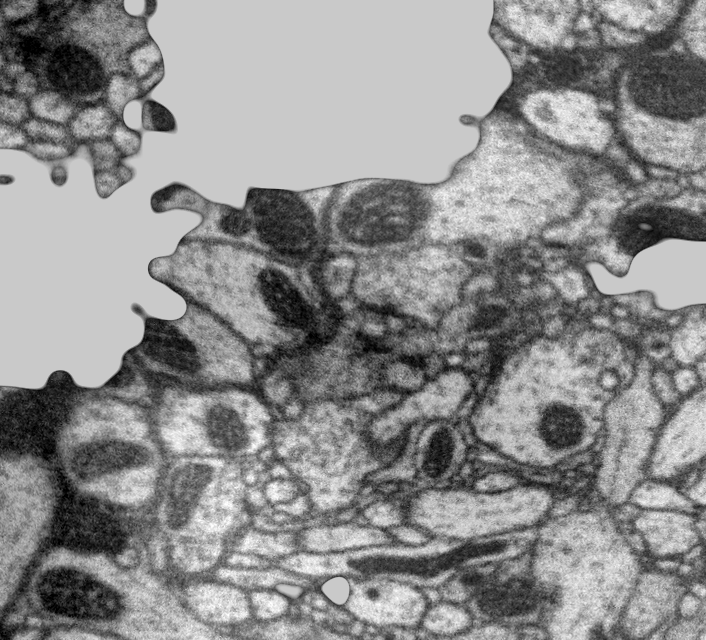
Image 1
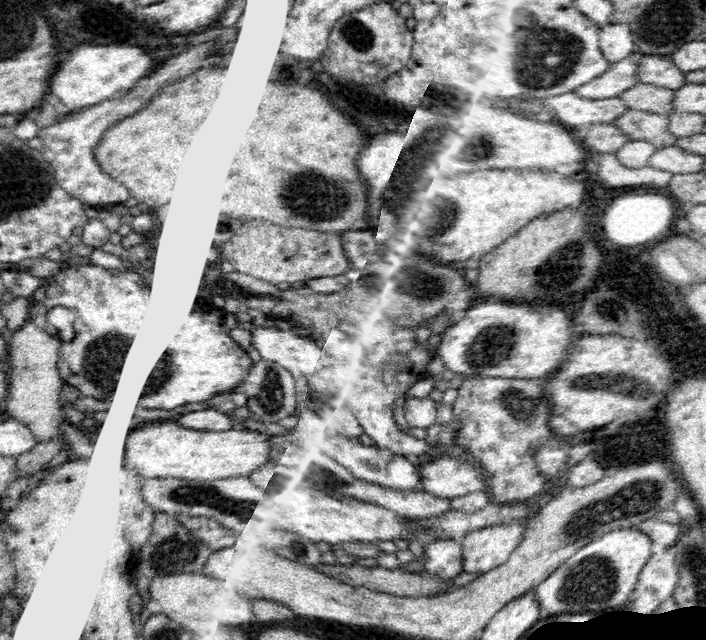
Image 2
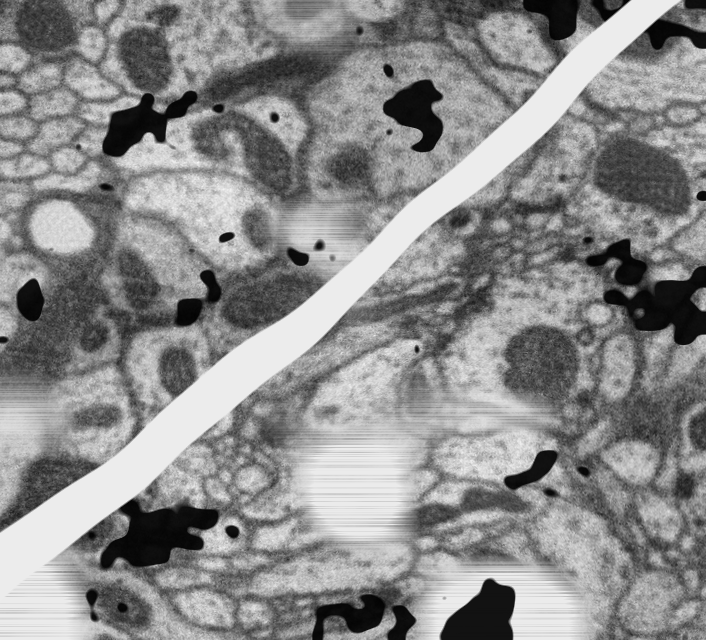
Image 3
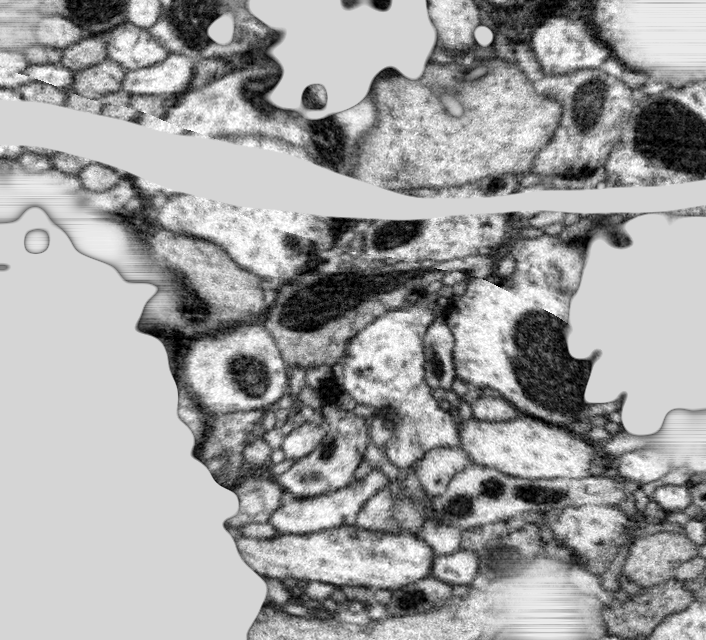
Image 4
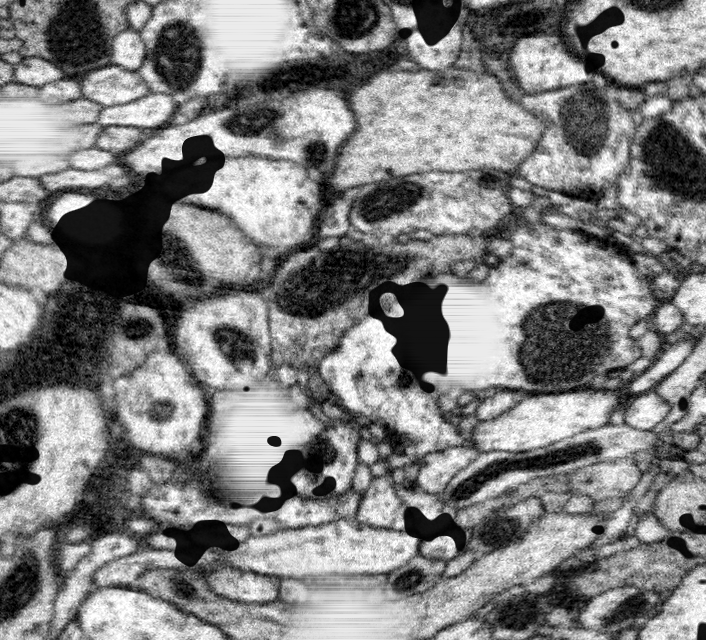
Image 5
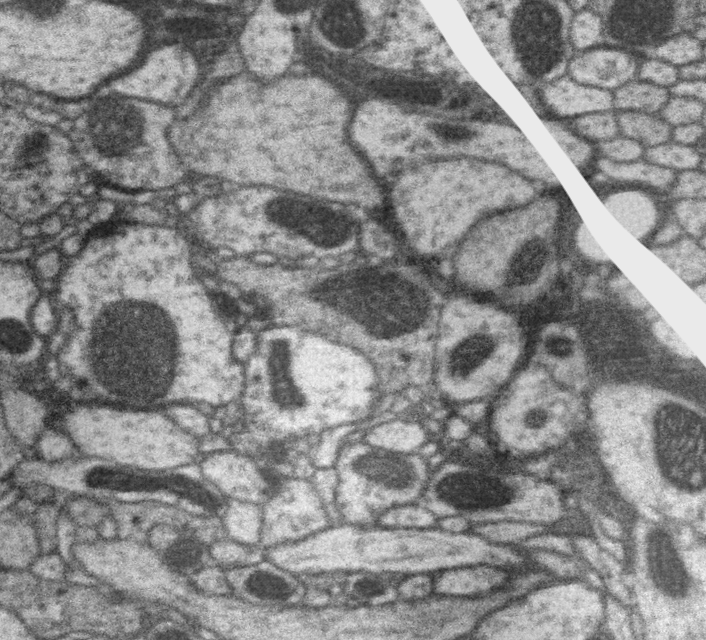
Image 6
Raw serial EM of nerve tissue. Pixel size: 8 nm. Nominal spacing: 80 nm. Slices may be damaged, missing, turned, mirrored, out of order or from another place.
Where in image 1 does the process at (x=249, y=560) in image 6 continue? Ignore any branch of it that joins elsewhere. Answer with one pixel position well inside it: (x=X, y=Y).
(x=441, y=619)

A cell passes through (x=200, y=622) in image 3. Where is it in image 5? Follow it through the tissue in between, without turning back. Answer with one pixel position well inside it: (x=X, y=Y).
(x=243, y=588)

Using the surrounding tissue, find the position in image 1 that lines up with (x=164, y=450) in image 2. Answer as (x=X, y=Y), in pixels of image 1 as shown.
(x=525, y=505)

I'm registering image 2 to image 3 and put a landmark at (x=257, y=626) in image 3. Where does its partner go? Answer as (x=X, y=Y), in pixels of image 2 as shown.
(x=446, y=577)

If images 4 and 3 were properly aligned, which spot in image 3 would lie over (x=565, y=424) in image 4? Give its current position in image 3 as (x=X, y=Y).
(x=547, y=418)

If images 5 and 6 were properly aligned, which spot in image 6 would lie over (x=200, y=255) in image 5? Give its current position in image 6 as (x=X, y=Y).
(x=502, y=268)

